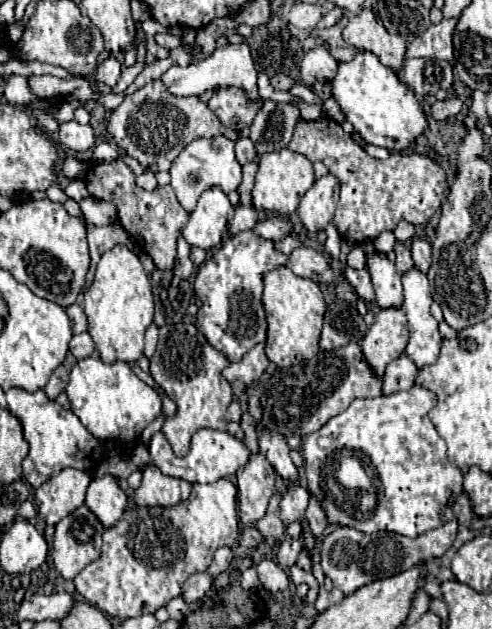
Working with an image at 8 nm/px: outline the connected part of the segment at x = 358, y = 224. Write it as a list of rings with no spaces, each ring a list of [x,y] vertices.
[[[298,121],[288,145],[310,161],[322,161],[340,179],[340,201],[334,225],[348,243],[372,241],[382,231],[394,231],[400,219],[412,225],[426,223],[442,203],[446,191],[444,169],[426,155],[392,153],[388,159],[370,157],[336,121]]]

